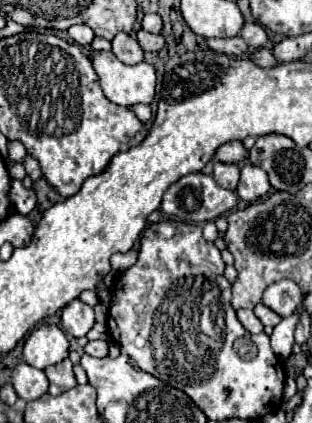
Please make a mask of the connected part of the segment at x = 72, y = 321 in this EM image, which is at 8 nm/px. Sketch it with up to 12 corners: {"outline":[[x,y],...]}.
{"outline":[[82,300],[62,310],[62,330],[82,338],[94,326],[94,310]]}

